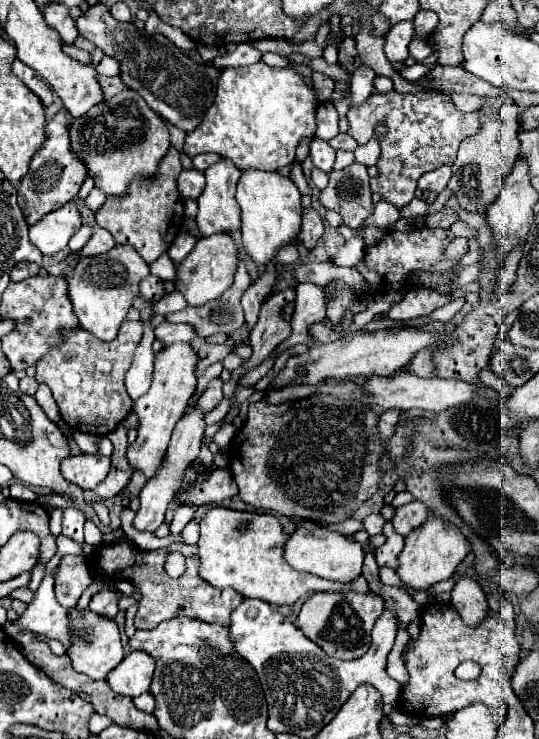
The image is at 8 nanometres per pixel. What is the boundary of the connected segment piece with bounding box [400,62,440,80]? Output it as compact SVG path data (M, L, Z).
M416 62L414 66L408 66L408 68L400 70L400 74L404 78L408 78L408 80L418 80L418 78L426 76L430 70L434 70L436 66L440 66L440 64L422 64L422 62Z

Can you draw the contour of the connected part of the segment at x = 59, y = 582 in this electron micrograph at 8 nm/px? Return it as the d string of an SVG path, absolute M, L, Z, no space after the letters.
M64 556L58 566L54 592L58 602L70 610L78 604L80 596L86 592L86 588L92 584L94 578L90 578L92 572L88 570L86 556Z

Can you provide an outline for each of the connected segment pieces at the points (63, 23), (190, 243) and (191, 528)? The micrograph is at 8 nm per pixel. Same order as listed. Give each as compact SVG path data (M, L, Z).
M52 2L50 6L46 4L42 8L42 12L44 12L44 18L46 18L46 24L50 28L54 28L66 44L72 44L78 38L74 20L72 20L72 16L70 16L70 12L64 4L60 4L60 2Z
M178 234L178 236L176 236L176 240L172 242L170 250L168 250L170 260L172 260L174 264L180 264L180 262L186 258L186 254L194 248L196 240L198 240L198 238L196 238L196 236L192 236L192 234Z
M192 520L192 522L176 536L176 542L178 542L178 540L182 540L182 542L186 542L186 544L198 542L198 522Z

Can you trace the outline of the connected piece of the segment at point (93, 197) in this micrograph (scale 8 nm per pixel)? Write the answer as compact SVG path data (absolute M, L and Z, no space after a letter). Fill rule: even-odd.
M94 187L86 198L86 204L88 204L88 208L94 212L94 210L98 210L102 204L104 204L106 200L105 193L98 187Z

